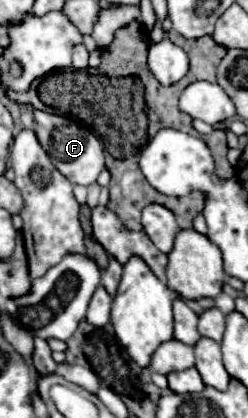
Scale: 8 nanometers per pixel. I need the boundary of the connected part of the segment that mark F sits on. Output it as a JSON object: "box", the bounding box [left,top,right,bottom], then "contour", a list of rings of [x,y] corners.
{"box":[27,106,105,186],"contour":[[[27,106],[33,114],[35,114],[35,134],[41,142],[41,146],[45,148],[45,152],[49,154],[51,162],[55,164],[55,168],[71,182],[71,184],[81,184],[81,186],[89,186],[97,180],[97,176],[101,174],[101,170],[105,168],[105,156],[103,156],[103,144],[101,140],[85,126],[81,126],[79,122],[65,118],[65,116],[57,116],[57,114],[47,114],[43,110],[33,110],[33,106]]]}

